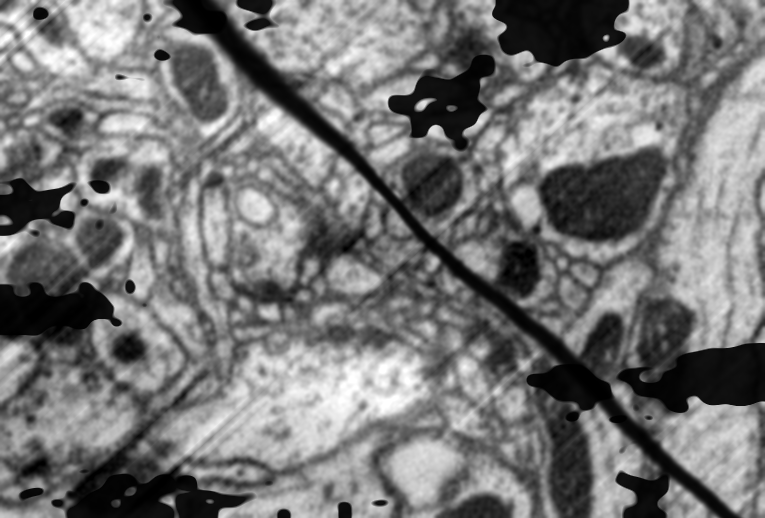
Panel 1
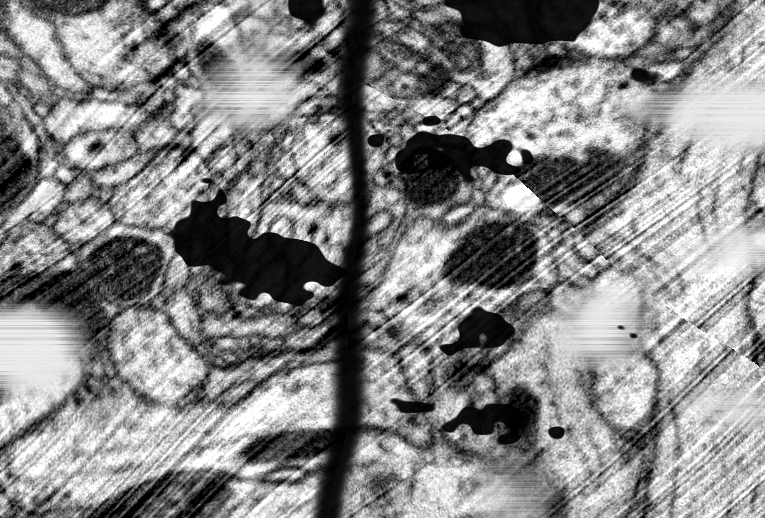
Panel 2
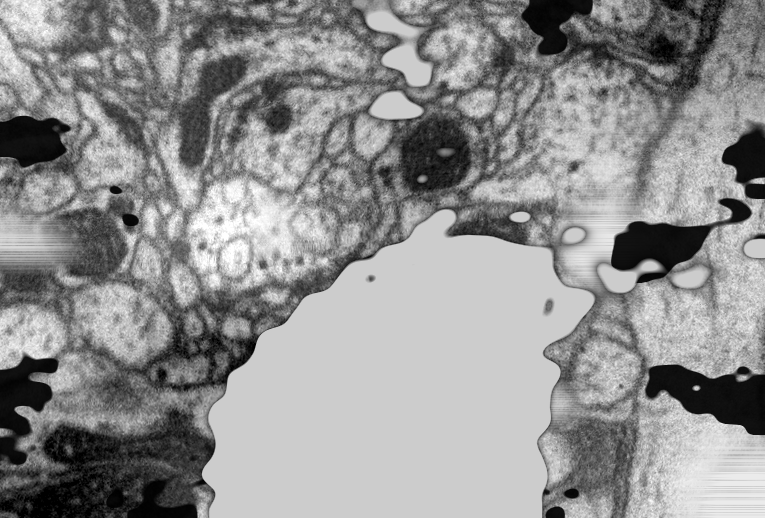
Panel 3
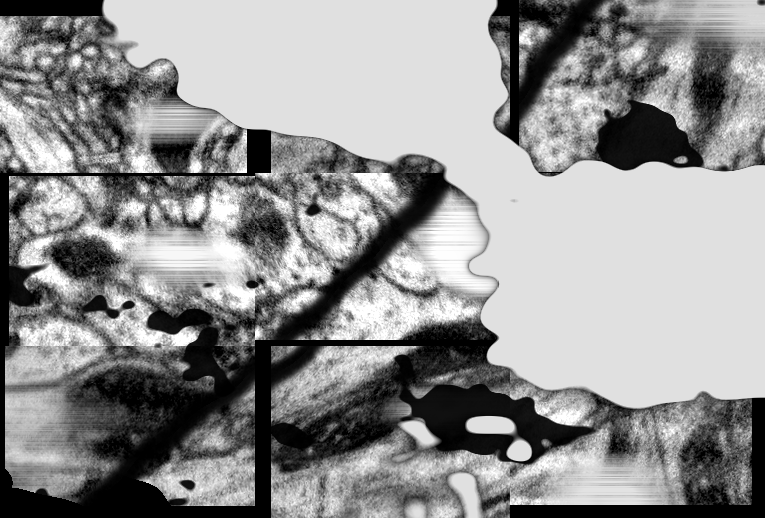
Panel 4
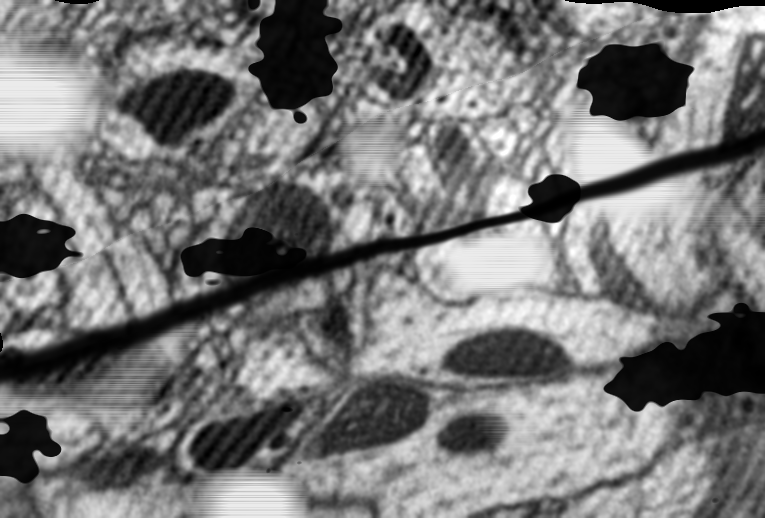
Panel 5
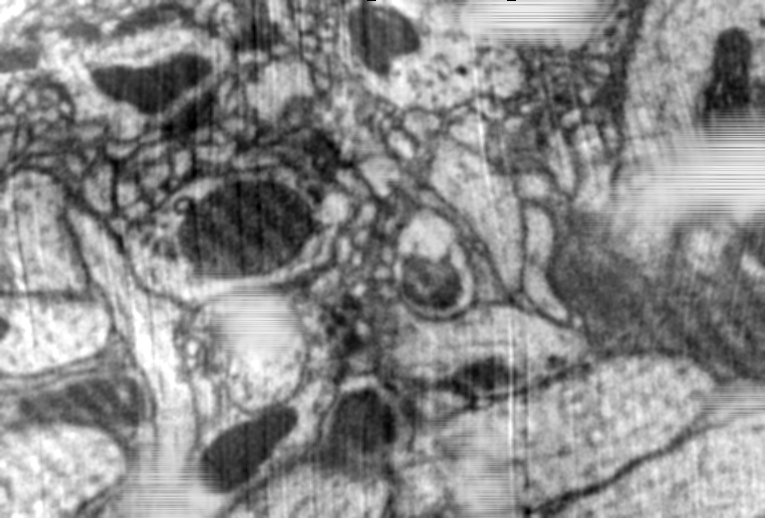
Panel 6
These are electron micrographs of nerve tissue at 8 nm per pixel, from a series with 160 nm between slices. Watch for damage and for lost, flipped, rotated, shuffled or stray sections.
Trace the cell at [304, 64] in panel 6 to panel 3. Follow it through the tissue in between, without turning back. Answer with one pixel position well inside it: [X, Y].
[285, 138]

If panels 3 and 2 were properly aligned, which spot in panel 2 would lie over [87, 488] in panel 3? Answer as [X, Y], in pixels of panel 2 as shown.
[119, 517]

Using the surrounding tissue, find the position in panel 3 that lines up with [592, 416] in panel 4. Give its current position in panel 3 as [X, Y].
[617, 448]

